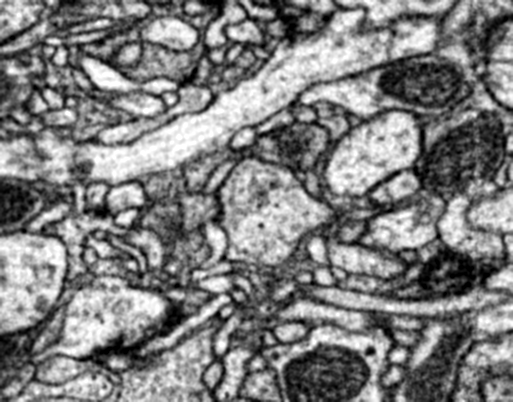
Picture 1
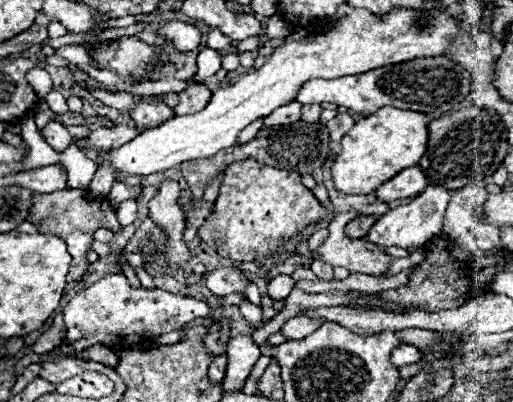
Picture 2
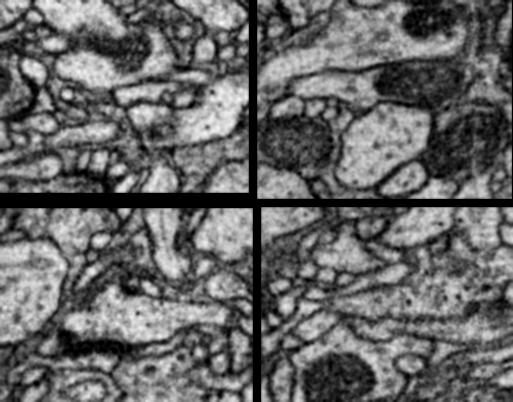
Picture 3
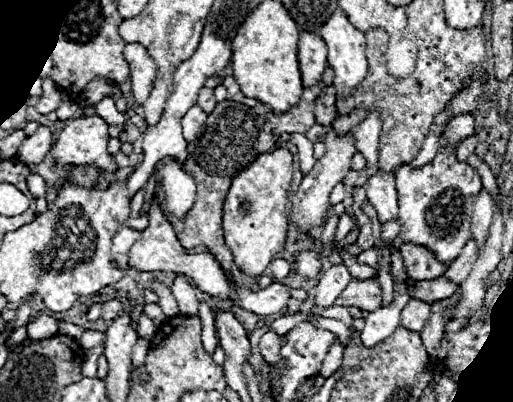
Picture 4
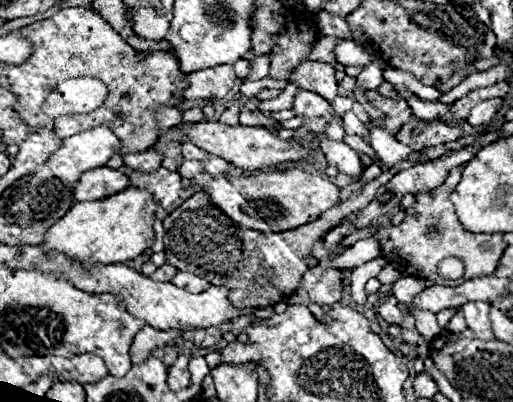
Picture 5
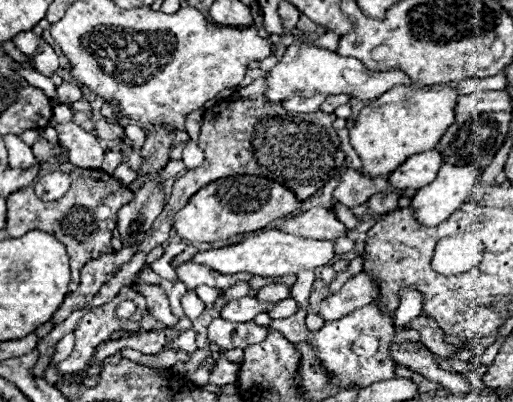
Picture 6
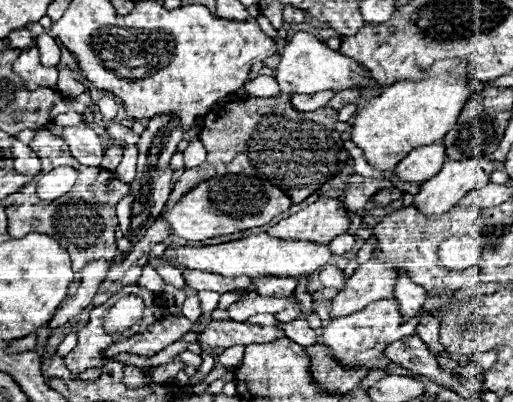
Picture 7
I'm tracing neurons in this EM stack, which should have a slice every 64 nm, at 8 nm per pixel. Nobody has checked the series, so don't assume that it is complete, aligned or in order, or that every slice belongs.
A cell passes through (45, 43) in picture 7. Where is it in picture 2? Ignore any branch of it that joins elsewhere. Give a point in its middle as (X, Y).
(42, 82)

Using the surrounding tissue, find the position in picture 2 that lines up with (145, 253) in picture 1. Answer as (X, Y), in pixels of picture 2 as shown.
(145, 253)

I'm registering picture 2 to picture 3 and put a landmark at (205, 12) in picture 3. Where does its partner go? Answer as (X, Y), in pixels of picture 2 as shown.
(213, 21)

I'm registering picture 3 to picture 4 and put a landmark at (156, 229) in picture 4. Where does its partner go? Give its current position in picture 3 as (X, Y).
(175, 118)

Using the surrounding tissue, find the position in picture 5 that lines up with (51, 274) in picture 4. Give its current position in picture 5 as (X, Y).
(376, 383)

